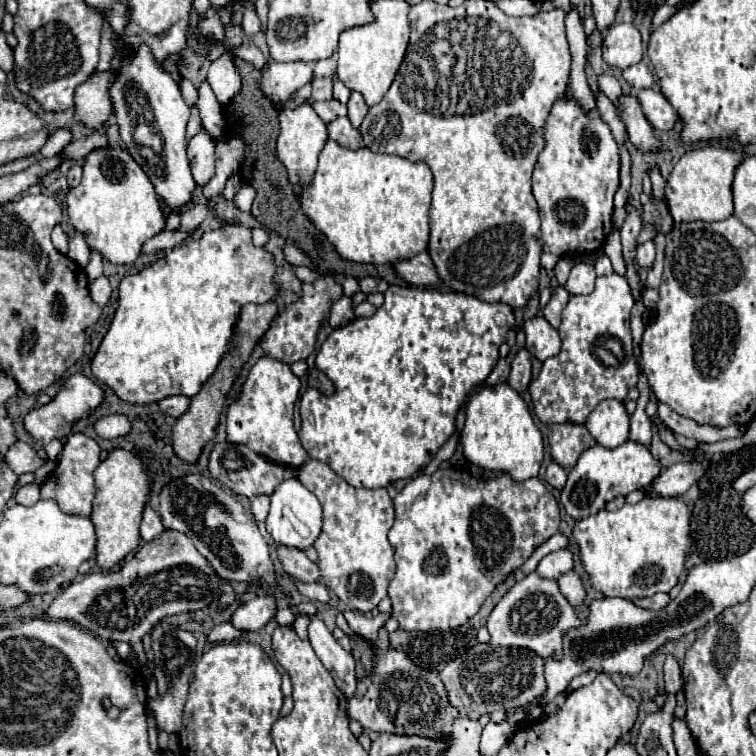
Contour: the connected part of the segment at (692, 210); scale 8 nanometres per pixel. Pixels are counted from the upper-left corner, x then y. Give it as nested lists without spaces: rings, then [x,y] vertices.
[[[703,146],[687,150],[679,162],[675,164],[667,186],[665,186],[665,200],[671,210],[675,222],[713,222],[713,220],[727,220],[733,216],[733,176],[737,166],[743,162],[745,154],[741,150],[729,146]]]

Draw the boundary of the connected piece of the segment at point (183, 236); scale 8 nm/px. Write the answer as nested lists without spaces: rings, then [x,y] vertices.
[[[181,228],[177,230],[163,230],[159,236],[151,238],[147,244],[143,244],[143,254],[149,252],[157,252],[157,250],[167,250],[167,248],[175,248],[177,244],[185,242],[187,238],[191,238],[195,232],[185,232]]]

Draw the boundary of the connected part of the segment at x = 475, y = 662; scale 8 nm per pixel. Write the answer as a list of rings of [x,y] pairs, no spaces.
[[[477,644],[461,658],[451,660],[441,672],[445,688],[449,690],[451,704],[467,712],[473,720],[481,714],[491,714],[499,708],[513,708],[531,702],[547,690],[543,680],[543,660],[525,648],[493,648],[491,644]]]

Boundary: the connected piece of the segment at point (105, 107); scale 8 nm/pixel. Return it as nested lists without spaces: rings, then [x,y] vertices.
[[[95,72],[87,82],[83,82],[75,90],[75,116],[81,124],[101,128],[103,122],[109,120],[109,116],[113,114],[113,106],[107,94],[111,80],[113,72]]]

